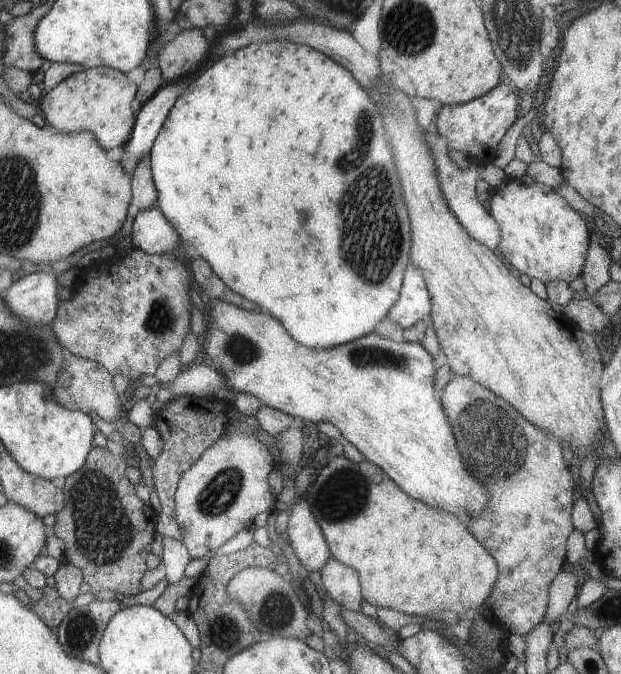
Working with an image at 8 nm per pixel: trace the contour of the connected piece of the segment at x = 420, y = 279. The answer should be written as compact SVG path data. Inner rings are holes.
M410 264L406 268L404 286L401 288L398 300L388 311L387 317L400 324L403 329L407 329L418 321L428 318L431 306L431 296L422 271Z

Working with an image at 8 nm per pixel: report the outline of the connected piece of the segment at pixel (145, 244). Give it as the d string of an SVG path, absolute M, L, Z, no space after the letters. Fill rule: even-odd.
M152 207L140 211L134 217L130 236L134 248L142 249L148 254L176 252L178 245L182 242L176 229L162 211Z

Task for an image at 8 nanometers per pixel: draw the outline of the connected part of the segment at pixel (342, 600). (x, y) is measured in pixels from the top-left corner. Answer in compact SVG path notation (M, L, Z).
M332 556L320 570L323 587L326 592L338 601L346 610L360 611L362 604L361 582L359 574Z

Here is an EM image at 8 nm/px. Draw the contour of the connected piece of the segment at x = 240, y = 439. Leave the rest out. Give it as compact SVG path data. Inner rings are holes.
M242 416L230 424L212 446L209 446L202 456L180 477L175 492L175 517L181 526L182 542L188 548L192 559L198 559L211 550L220 548L227 540L238 535L242 530L252 529L253 518L262 511L272 511L275 508L275 497L268 490L268 474L272 472L274 458L270 455L266 444L258 440L256 432L257 418Z

